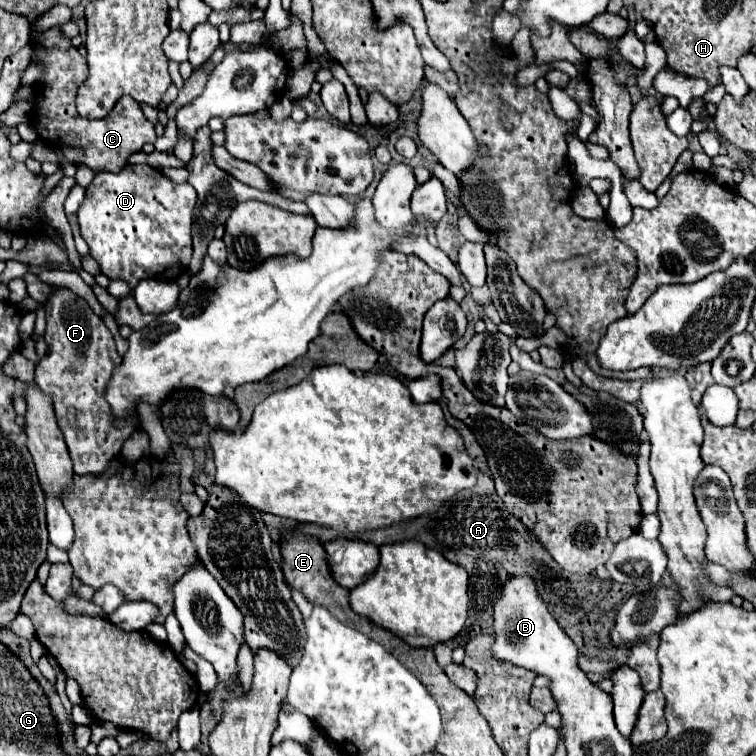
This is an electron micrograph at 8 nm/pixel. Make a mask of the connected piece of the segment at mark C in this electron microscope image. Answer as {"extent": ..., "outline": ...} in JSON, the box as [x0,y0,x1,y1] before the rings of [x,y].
{"extent":[31,28,155,172],"outline":[[[51,28],[43,34],[31,32],[31,44],[35,46],[33,62],[45,64],[45,74],[41,82],[37,84],[41,102],[47,102],[47,118],[31,118],[31,126],[37,128],[39,138],[47,144],[55,146],[67,146],[77,144],[85,148],[85,164],[97,172],[101,170],[121,170],[127,164],[127,158],[133,152],[139,152],[143,144],[155,142],[155,130],[153,124],[143,116],[139,104],[133,98],[119,98],[119,102],[113,106],[111,114],[101,120],[87,120],[81,118],[75,110],[75,94],[77,88],[87,80],[87,64],[85,58],[71,46],[71,40],[61,36],[59,28]]]}

